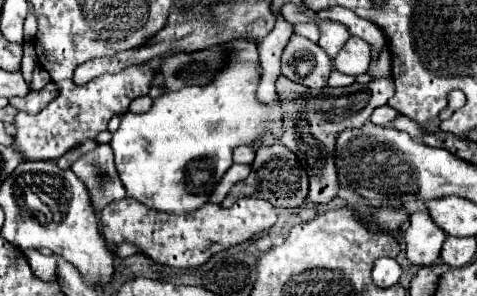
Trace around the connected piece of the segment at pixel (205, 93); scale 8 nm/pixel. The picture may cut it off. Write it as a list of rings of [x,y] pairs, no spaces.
[[[228,41],[228,57],[230,61],[226,63],[226,69],[218,73],[218,77],[214,77],[212,85],[205,86],[186,86],[180,91],[164,91],[164,95],[156,97],[150,111],[148,113],[142,113],[142,115],[134,115],[134,113],[126,113],[122,117],[122,123],[118,127],[118,131],[114,133],[112,137],[112,149],[114,149],[114,155],[116,155],[116,169],[118,169],[118,175],[120,175],[120,181],[124,183],[126,187],[126,193],[128,197],[156,209],[156,211],[166,211],[166,213],[190,213],[190,211],[196,211],[198,207],[202,207],[206,201],[208,201],[208,189],[214,191],[214,187],[218,185],[218,181],[222,179],[222,175],[228,171],[228,167],[232,165],[232,151],[234,147],[238,145],[250,145],[250,143],[256,143],[258,139],[264,137],[264,133],[272,133],[274,139],[280,139],[284,135],[284,109],[282,109],[282,101],[276,99],[274,105],[262,105],[258,99],[256,99],[256,89],[258,89],[258,81],[260,81],[260,59],[258,59],[258,43],[256,41]]]

